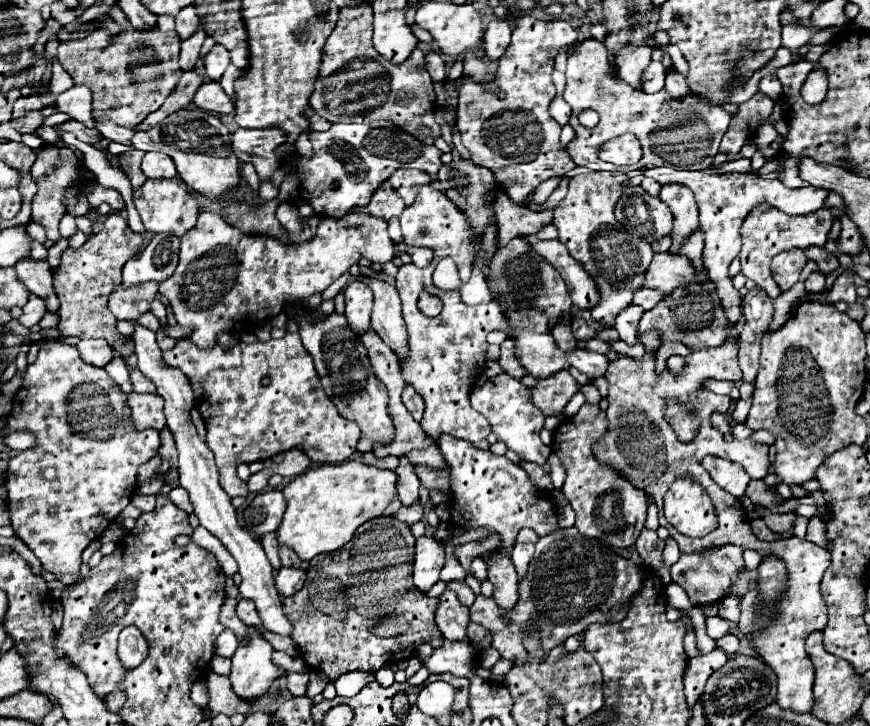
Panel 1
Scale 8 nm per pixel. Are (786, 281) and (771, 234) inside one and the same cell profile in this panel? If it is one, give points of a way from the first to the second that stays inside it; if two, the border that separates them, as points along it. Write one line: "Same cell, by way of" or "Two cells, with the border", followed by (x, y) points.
Two cells, with the border (783, 291), (772, 276), (771, 261), (780, 252), (794, 248), (805, 249)

